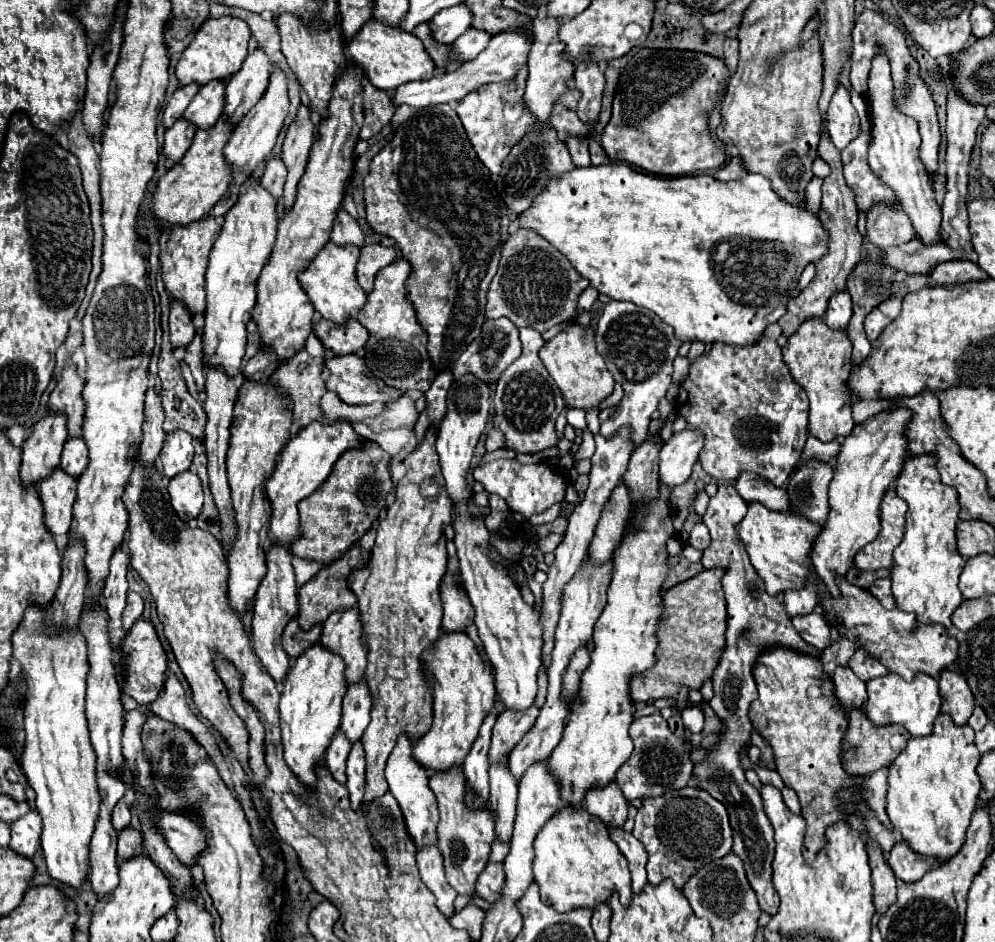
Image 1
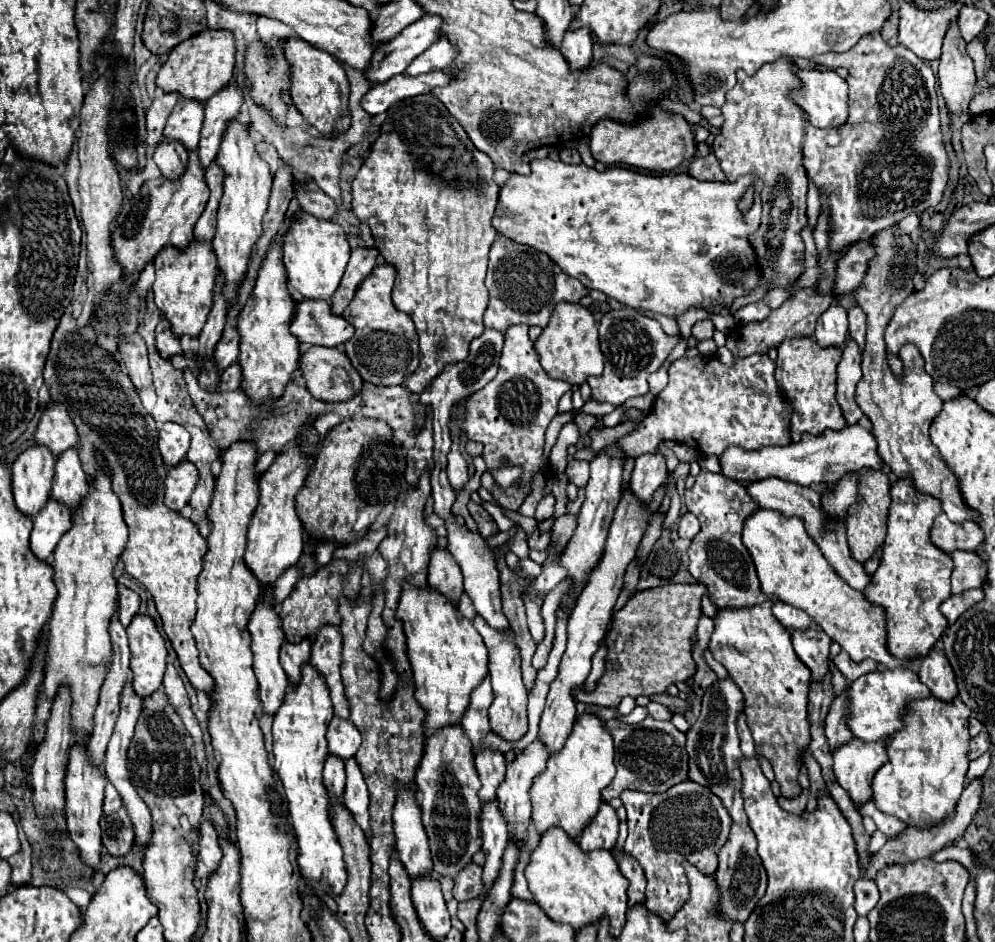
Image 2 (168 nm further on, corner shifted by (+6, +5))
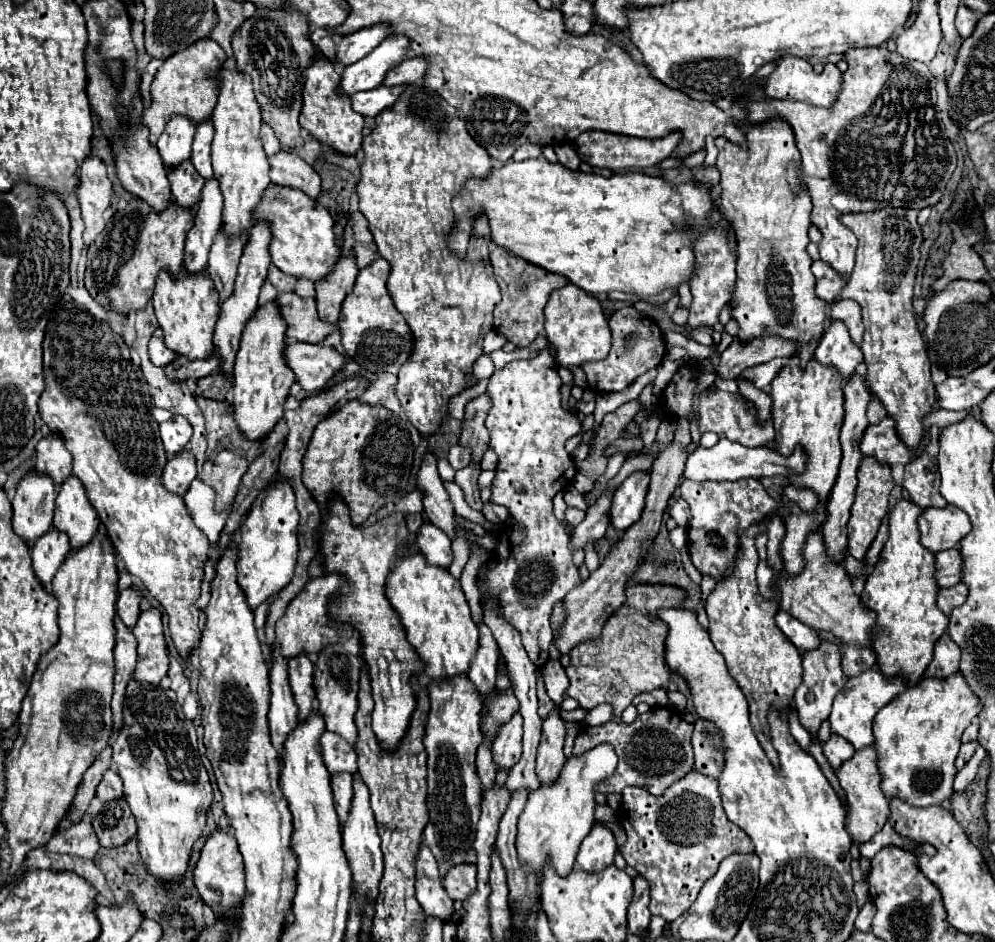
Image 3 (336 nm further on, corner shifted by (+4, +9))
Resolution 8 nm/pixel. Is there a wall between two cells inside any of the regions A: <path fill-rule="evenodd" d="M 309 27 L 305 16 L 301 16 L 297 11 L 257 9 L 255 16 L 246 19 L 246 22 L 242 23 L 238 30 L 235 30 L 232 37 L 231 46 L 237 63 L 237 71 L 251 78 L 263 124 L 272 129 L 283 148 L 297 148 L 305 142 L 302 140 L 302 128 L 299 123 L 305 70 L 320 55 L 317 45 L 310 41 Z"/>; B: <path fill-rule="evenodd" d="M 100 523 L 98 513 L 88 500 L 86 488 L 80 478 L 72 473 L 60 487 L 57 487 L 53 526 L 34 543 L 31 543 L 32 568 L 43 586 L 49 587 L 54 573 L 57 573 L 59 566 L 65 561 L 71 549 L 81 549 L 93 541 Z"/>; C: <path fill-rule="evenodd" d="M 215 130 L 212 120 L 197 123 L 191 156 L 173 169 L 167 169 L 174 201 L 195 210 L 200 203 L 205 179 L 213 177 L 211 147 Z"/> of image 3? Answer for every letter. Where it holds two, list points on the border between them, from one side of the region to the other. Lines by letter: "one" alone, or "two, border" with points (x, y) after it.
A: one
B: two, border (53, 526), (66, 534), (71, 548)
C: two, border (189, 159), (193, 167), (205, 178)

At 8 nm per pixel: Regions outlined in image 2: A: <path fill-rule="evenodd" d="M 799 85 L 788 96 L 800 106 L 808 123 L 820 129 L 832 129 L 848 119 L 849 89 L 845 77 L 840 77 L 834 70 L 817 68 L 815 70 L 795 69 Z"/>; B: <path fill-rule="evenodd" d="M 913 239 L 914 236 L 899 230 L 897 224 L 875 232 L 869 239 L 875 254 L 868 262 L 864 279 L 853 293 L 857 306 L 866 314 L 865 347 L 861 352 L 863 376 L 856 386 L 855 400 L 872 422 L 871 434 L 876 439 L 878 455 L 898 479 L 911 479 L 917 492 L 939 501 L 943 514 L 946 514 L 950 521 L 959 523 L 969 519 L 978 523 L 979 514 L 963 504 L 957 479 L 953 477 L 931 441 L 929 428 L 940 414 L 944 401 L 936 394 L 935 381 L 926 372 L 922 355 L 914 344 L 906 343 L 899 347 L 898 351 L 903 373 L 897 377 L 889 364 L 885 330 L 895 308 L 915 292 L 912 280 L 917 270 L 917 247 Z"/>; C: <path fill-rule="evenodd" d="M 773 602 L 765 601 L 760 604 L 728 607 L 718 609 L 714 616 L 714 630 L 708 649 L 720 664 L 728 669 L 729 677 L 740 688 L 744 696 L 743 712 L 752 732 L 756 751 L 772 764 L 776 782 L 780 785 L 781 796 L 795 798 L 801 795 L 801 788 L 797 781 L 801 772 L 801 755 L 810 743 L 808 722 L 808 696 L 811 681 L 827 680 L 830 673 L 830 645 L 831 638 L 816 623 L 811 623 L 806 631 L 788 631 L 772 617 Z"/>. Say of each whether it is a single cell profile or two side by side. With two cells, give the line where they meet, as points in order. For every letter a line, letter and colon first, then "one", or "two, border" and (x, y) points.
A: one
B: one
C: two, border (791, 631), (790, 638), (793, 649), (808, 669), (811, 680)

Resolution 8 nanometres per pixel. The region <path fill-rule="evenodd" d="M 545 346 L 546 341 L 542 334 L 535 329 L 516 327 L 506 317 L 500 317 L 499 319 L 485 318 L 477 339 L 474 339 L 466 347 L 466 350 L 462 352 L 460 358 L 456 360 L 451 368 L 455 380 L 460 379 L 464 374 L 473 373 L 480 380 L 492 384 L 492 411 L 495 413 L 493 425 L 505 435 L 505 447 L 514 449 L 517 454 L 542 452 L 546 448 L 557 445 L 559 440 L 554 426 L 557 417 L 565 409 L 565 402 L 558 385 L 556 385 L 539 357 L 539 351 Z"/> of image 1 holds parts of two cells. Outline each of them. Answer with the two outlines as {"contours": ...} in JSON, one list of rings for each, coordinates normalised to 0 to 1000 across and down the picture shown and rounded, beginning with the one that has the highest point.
{"contours":[[[[503,337],[502,339],[487,338],[484,344],[483,351],[479,360],[476,360],[468,372],[464,374],[462,380],[454,387],[454,397],[457,403],[465,400],[466,397],[475,396],[482,403],[487,403],[488,407],[496,410],[501,404],[505,395],[509,393],[515,384],[524,377],[525,368],[522,357],[522,347],[519,347],[513,339]]],[[[522,348],[522,357],[525,368],[524,377],[505,395],[505,398],[495,410],[494,436],[497,438],[495,451],[508,462],[509,476],[517,477],[520,482],[538,482],[560,472],[562,466],[557,452],[560,443],[568,434],[568,427],[561,409],[559,409],[542,379],[542,373],[549,367],[549,362],[546,360],[545,355],[538,349]]]]}

